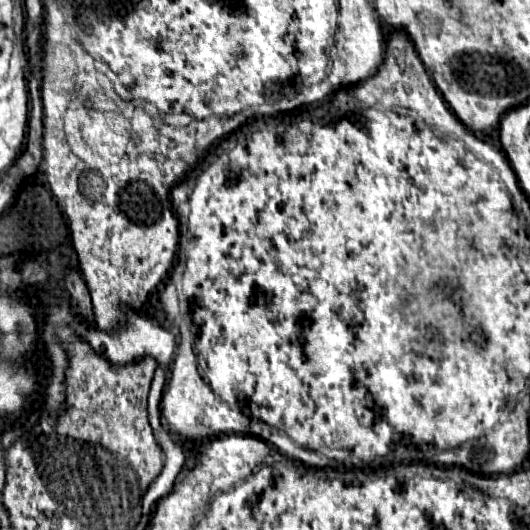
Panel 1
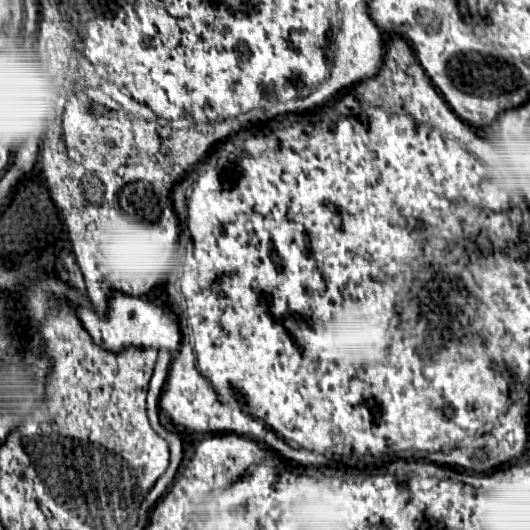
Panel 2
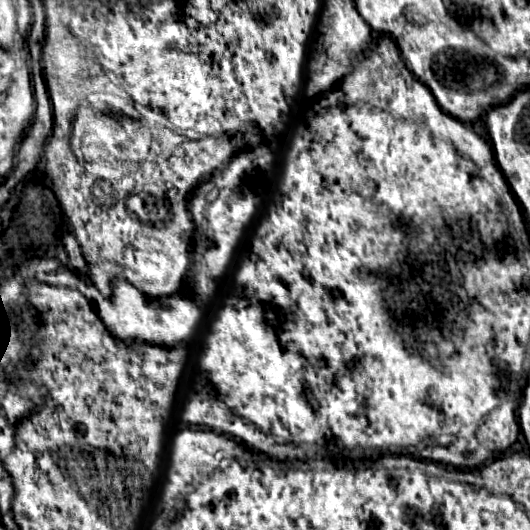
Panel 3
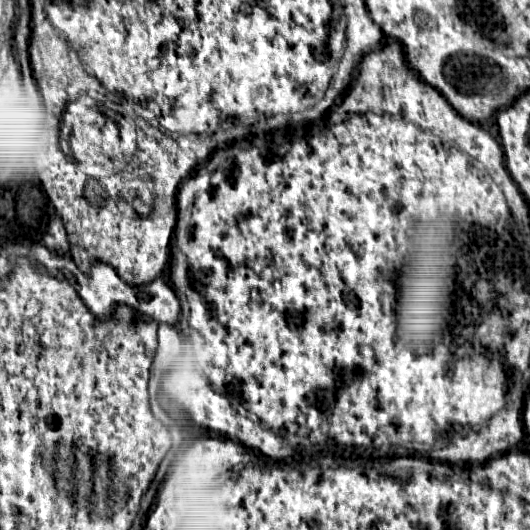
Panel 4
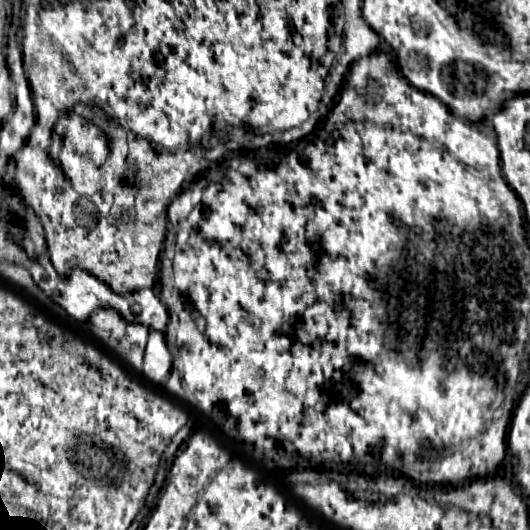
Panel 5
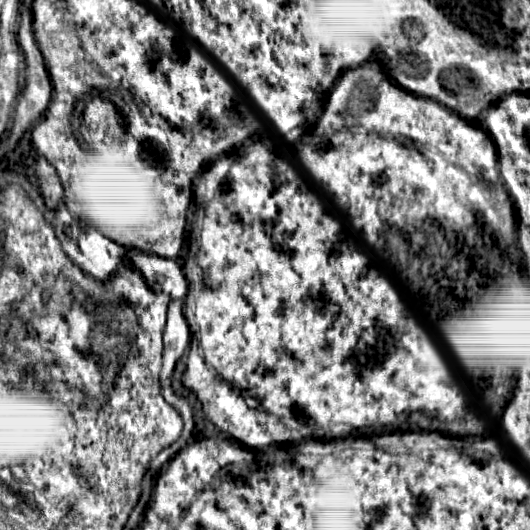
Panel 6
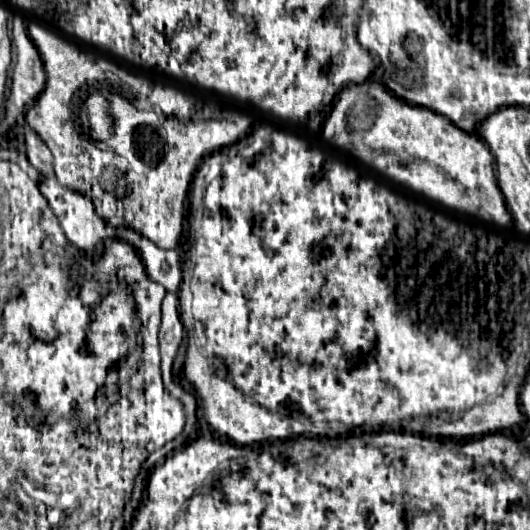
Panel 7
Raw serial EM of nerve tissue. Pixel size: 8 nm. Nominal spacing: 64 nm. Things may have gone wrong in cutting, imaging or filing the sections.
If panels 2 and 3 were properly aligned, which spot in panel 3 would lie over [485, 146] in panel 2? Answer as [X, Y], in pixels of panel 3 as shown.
[473, 142]

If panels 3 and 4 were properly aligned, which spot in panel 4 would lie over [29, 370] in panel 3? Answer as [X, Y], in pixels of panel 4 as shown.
[15, 366]

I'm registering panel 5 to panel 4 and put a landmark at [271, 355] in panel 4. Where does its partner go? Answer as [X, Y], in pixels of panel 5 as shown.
[260, 371]

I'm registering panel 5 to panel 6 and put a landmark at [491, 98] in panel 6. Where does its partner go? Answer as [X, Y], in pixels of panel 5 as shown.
[495, 96]

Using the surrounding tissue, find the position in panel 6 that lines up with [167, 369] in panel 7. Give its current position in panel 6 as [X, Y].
[171, 372]

